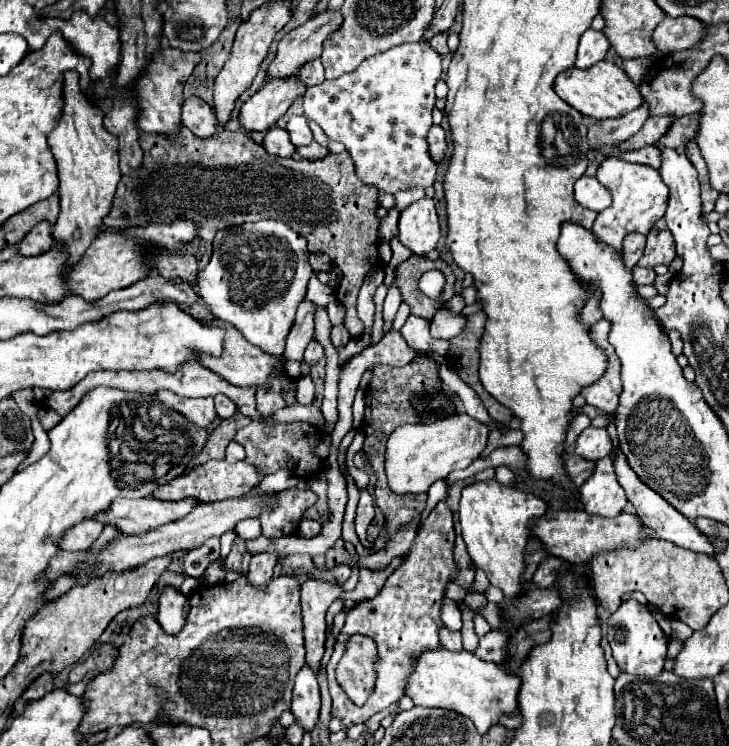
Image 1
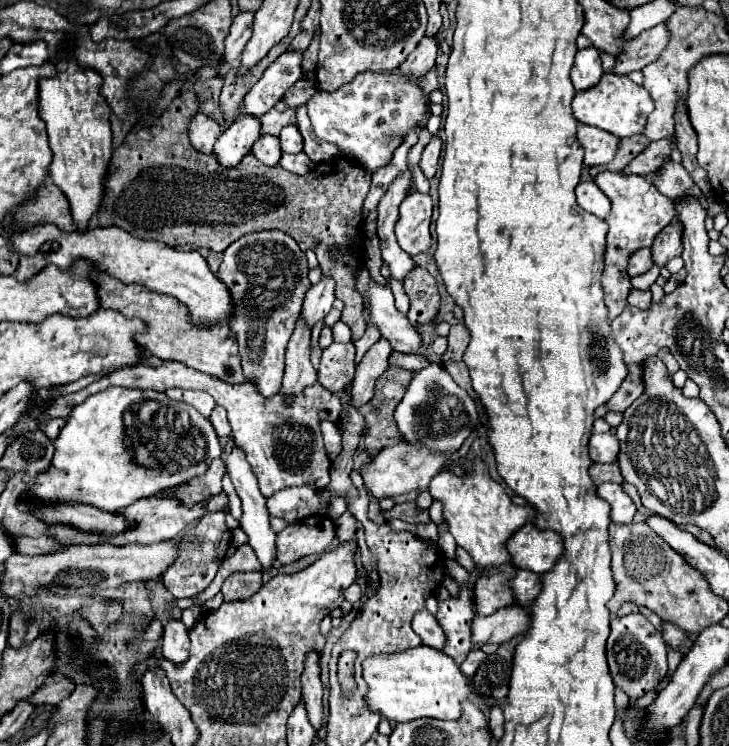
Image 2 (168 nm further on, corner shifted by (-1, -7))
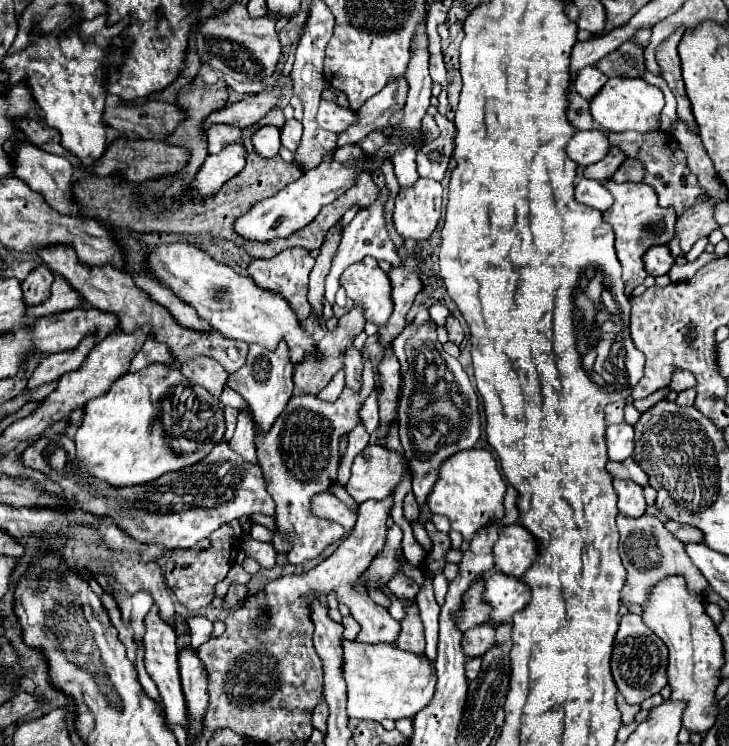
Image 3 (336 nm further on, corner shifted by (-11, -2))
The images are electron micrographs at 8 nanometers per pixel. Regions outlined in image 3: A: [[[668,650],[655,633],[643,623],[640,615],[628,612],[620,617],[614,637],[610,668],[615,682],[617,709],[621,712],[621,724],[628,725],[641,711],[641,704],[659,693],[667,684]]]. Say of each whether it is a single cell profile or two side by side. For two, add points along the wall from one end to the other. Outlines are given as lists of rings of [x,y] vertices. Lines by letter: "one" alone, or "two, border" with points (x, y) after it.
A: two, border (618, 694), (629, 704), (639, 706)

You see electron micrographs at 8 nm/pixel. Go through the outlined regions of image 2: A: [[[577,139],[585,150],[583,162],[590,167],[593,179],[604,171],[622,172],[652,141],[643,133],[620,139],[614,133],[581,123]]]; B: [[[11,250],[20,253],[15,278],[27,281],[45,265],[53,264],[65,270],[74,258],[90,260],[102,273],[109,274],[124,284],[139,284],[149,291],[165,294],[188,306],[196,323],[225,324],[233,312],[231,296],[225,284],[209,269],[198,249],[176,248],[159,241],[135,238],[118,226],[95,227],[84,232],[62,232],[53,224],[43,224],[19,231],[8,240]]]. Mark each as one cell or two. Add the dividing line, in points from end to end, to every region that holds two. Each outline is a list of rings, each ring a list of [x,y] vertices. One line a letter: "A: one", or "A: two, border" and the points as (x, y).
A: two, border (620, 139), (616, 153), (611, 161), (595, 164), (590, 167)
B: two, border (20, 255), (40, 252), (48, 262)

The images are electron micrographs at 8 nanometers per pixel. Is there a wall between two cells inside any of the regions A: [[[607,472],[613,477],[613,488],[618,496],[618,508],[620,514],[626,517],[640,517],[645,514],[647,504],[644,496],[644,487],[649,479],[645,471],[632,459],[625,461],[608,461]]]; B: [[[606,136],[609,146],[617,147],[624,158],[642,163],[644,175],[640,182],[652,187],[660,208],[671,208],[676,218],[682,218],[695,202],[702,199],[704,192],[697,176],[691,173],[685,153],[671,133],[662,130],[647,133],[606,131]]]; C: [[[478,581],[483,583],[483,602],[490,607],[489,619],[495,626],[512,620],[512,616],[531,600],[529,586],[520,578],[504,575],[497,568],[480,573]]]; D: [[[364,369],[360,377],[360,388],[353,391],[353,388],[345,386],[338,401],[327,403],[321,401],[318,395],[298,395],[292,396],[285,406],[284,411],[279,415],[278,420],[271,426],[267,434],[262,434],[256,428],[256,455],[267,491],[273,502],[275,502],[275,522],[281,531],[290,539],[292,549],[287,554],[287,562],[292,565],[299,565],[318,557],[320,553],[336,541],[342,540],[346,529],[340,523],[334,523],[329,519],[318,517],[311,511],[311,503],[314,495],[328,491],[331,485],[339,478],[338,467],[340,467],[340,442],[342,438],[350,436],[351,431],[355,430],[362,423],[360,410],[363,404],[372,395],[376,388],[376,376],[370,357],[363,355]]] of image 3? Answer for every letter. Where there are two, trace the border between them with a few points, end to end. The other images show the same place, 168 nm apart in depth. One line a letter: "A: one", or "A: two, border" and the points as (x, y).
A: two, border (614, 478), (630, 479), (643, 488)
B: one
C: one
D: one

